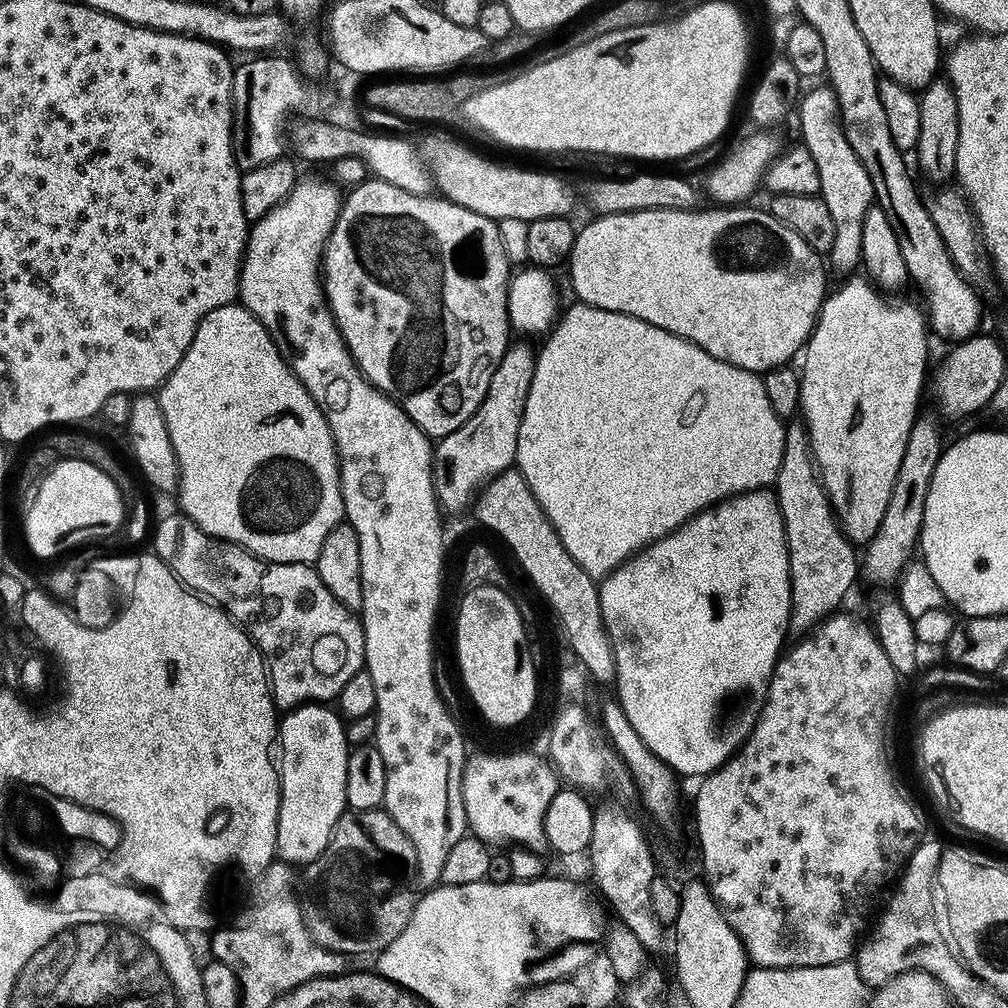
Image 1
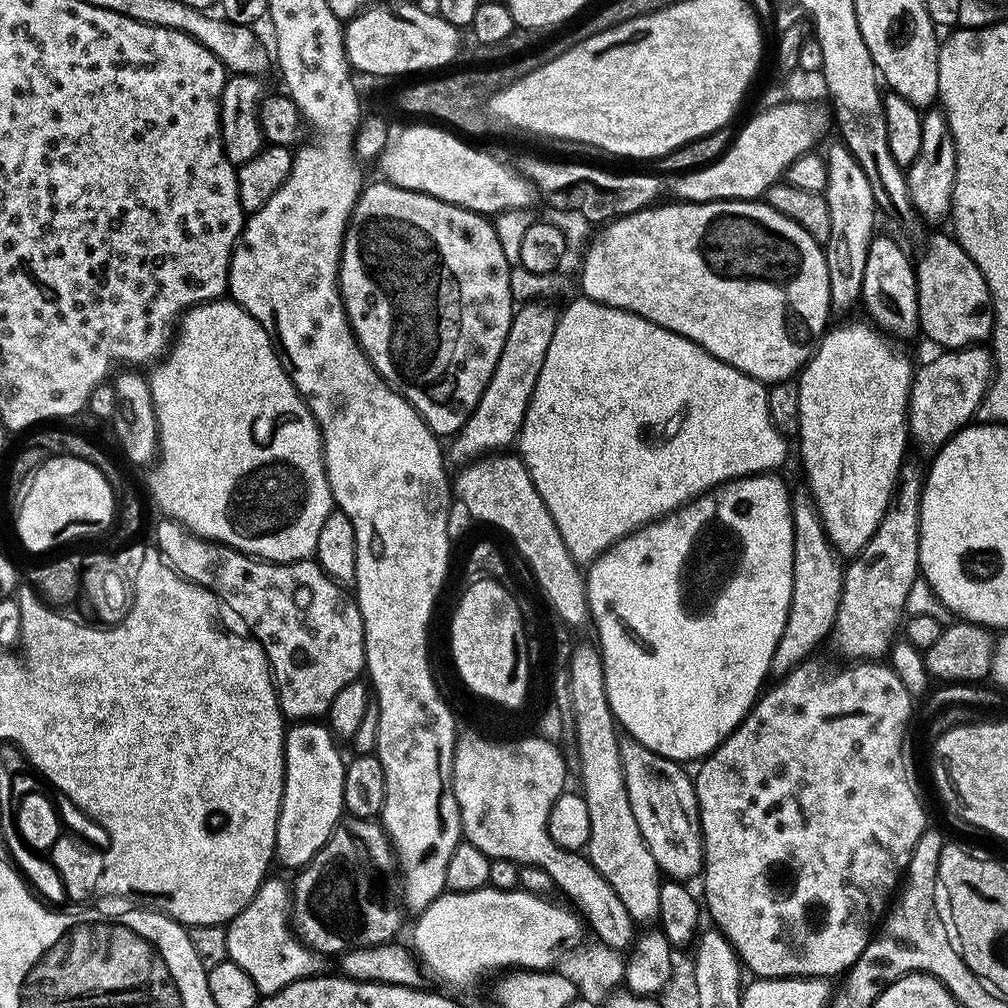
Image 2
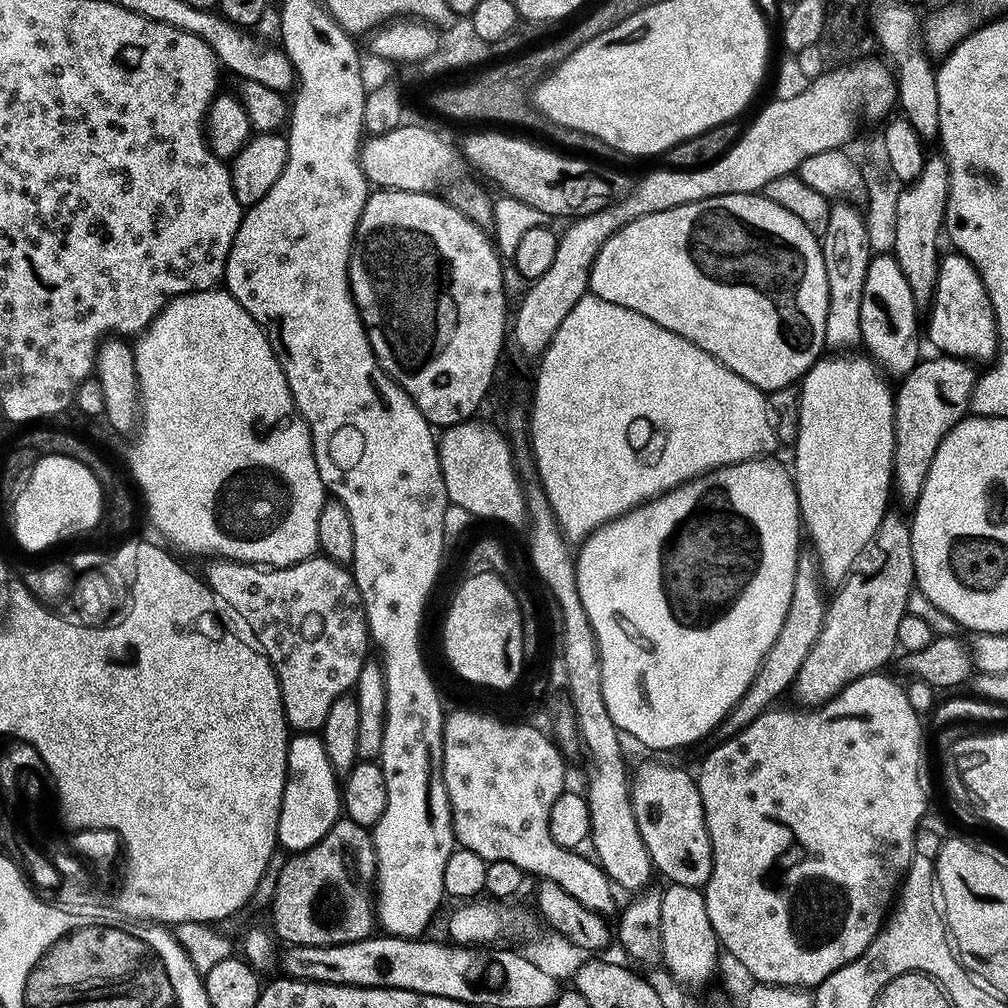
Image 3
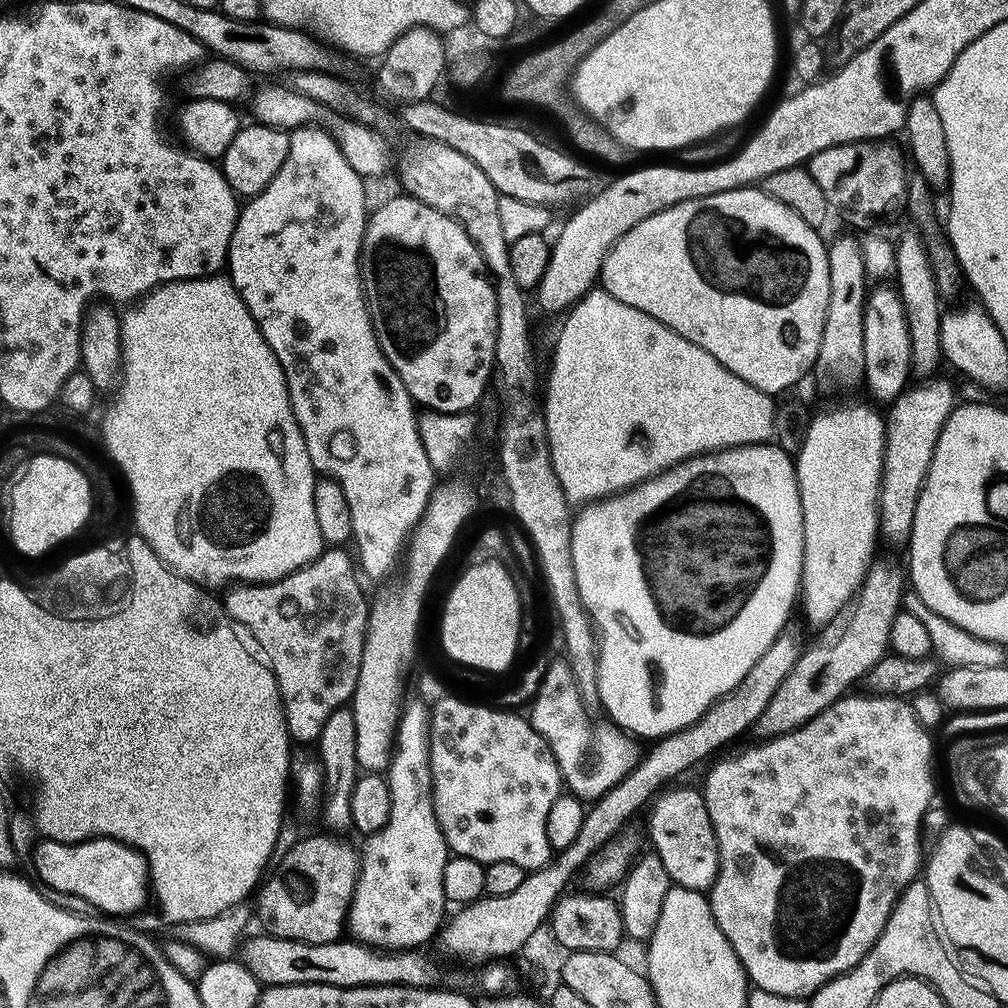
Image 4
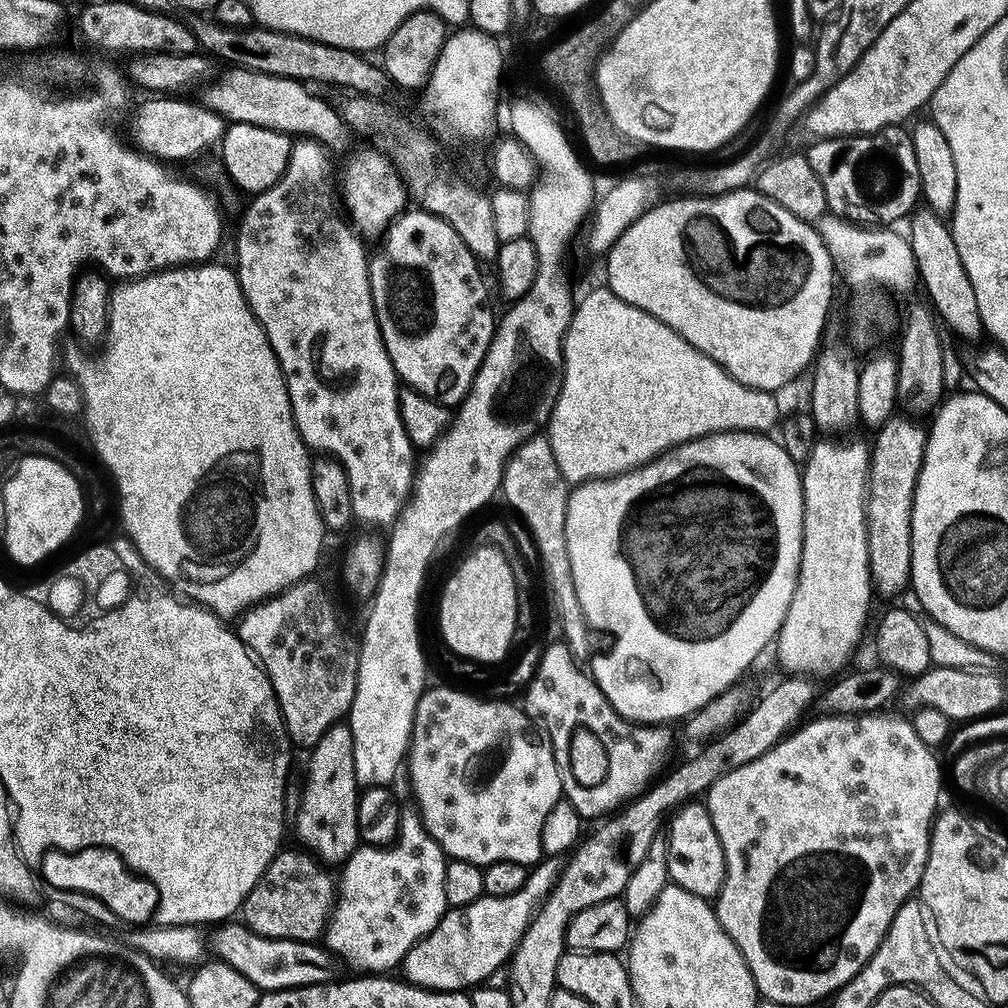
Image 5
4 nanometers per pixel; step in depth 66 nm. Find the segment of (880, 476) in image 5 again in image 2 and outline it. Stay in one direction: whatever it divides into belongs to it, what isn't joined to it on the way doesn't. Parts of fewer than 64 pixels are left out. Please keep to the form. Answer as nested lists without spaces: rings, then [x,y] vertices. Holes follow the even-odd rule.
[[[987,347],[953,348],[939,354],[915,369],[908,396],[909,435],[915,443],[917,441],[931,450],[941,448],[975,417],[980,403],[984,401],[982,385],[991,384],[994,375],[994,356]]]

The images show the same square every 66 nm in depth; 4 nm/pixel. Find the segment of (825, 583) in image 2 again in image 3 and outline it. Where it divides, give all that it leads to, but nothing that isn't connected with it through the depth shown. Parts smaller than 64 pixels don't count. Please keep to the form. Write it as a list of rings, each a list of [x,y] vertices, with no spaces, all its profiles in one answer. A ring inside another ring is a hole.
[[[797,567],[794,590],[790,598],[790,606],[786,610],[786,618],[782,622],[782,630],[778,630],[778,638],[764,655],[764,660],[760,663],[760,673],[755,676],[747,694],[731,713],[730,720],[733,720],[736,726],[748,724],[751,719],[771,707],[773,705],[771,703],[787,688],[789,691],[795,685],[798,670],[802,670],[802,662],[806,662],[806,654],[810,654],[824,625],[826,596],[824,600],[824,592],[820,589],[819,583],[821,584],[821,581],[818,579],[815,567]]]

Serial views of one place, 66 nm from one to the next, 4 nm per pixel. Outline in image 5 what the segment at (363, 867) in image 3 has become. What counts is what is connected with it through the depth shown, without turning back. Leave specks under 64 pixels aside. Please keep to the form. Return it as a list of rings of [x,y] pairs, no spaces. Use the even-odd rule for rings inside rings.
[[[299,847],[287,848],[276,853],[250,890],[242,905],[242,920],[250,930],[266,938],[316,942],[327,929],[338,884],[333,873],[331,876],[328,873],[331,871],[311,852]]]

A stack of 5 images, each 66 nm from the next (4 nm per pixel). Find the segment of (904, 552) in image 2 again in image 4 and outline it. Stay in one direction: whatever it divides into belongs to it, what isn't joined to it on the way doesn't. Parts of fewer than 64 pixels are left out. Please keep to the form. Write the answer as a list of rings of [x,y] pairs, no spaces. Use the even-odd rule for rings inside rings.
[[[877,559],[869,567],[860,589],[852,597],[851,604],[840,615],[819,629],[820,637],[809,643],[800,653],[798,662],[790,674],[778,686],[774,698],[758,719],[764,734],[783,734],[793,731],[832,707],[845,695],[848,684],[867,677],[873,666],[884,659],[892,639],[892,623],[902,610],[900,595],[906,588],[906,576],[896,564]]]

